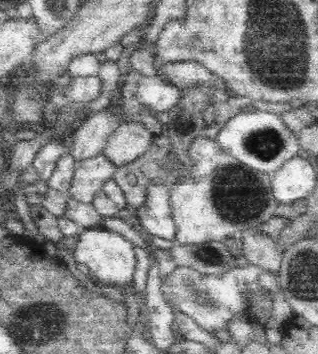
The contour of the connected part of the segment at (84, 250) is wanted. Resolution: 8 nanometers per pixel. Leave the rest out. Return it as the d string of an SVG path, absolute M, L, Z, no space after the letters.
M102 225L84 227L78 234L76 247L72 255L76 263L88 267L88 272L96 275L102 283L117 285L120 288L132 285L135 279L135 255L133 244L117 232L110 231Z

